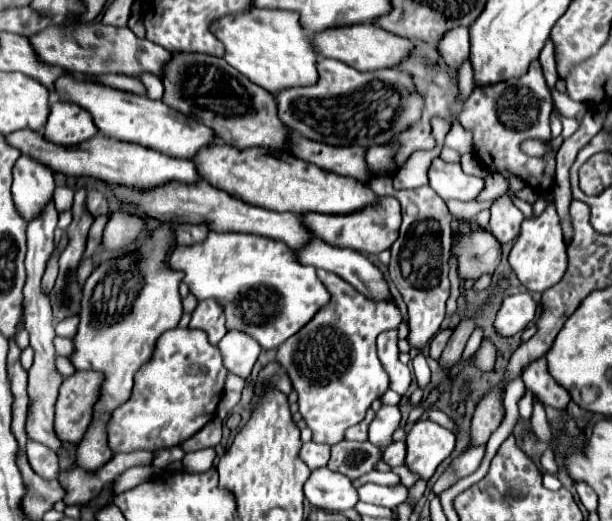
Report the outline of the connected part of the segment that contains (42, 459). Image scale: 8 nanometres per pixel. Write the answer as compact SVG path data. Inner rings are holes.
M30 439L26 443L26 457L36 475L40 475L42 479L58 479L58 475L60 475L58 455L52 449Z

